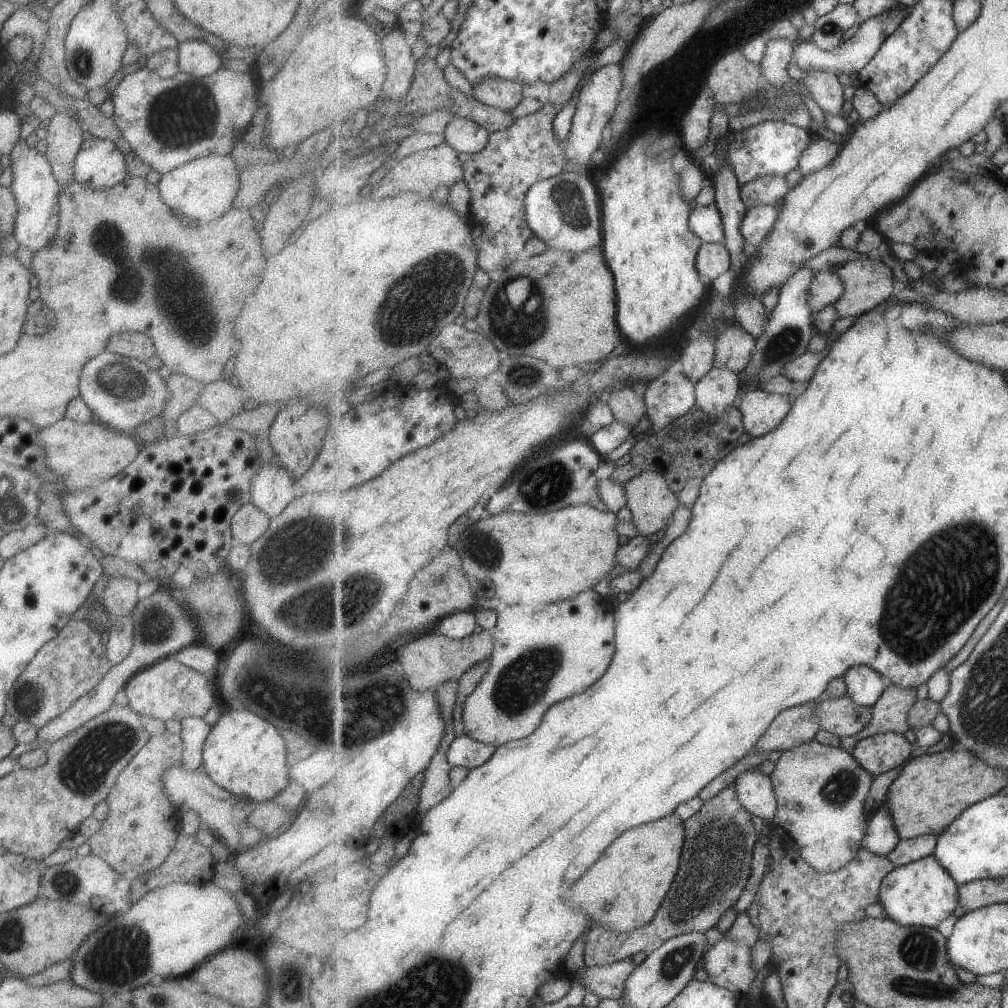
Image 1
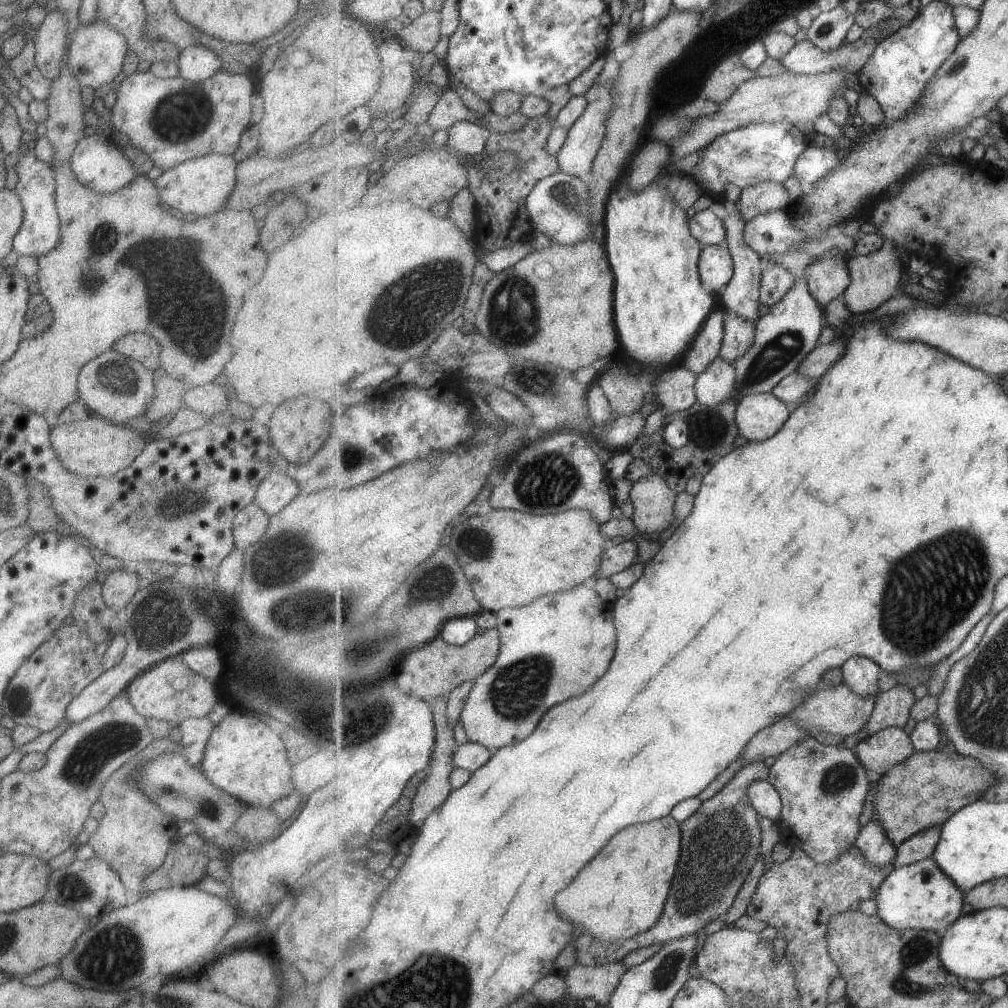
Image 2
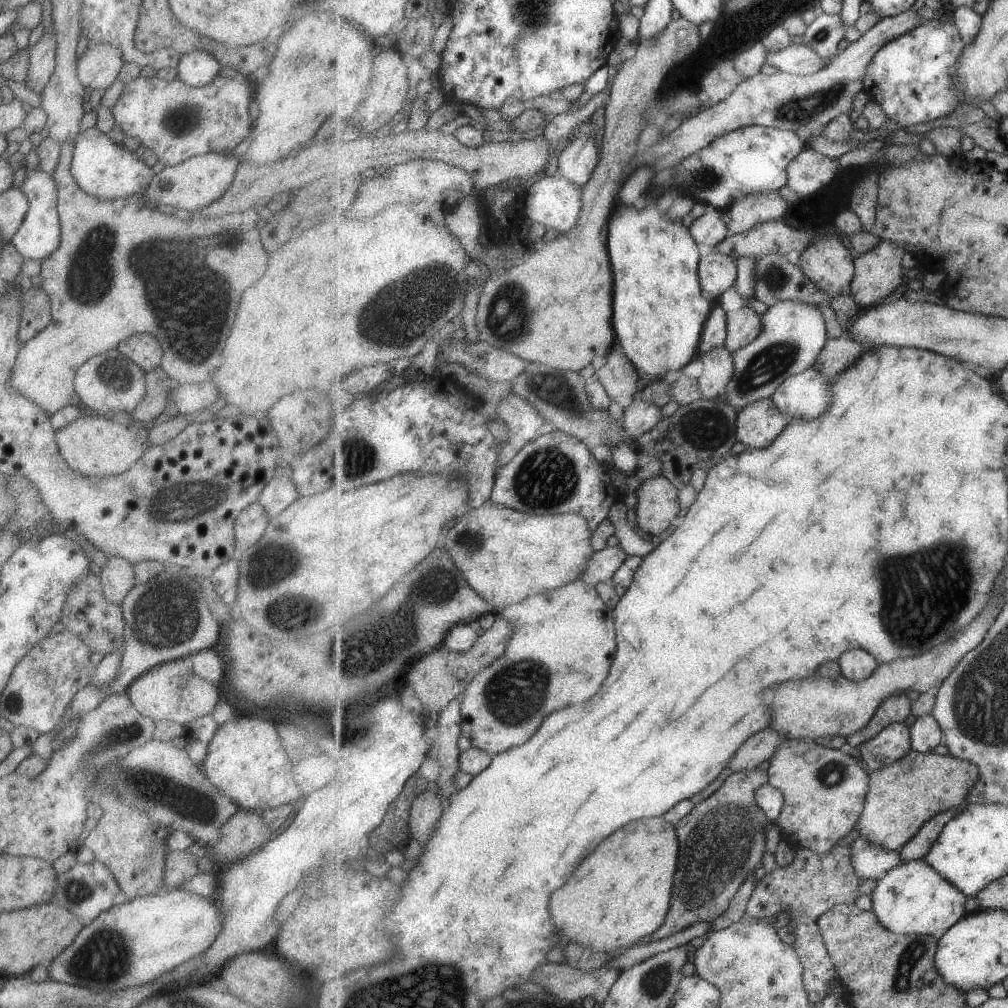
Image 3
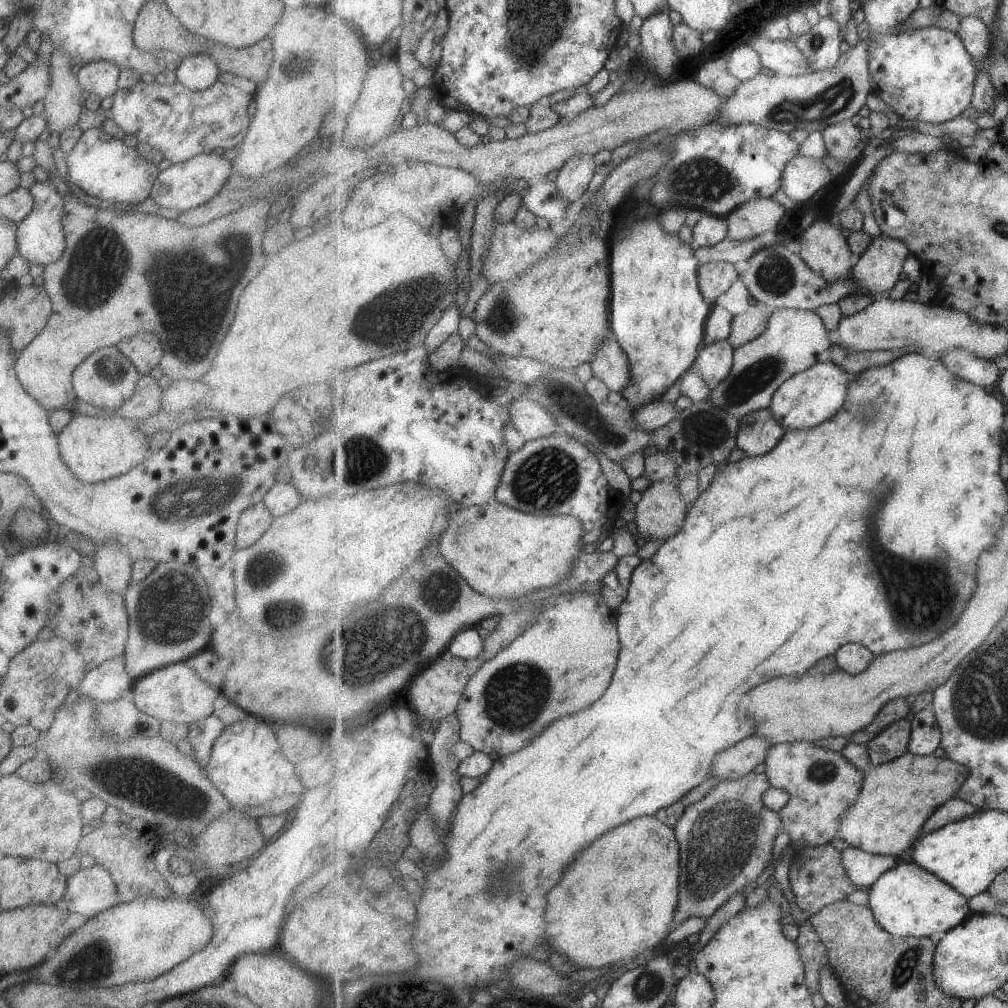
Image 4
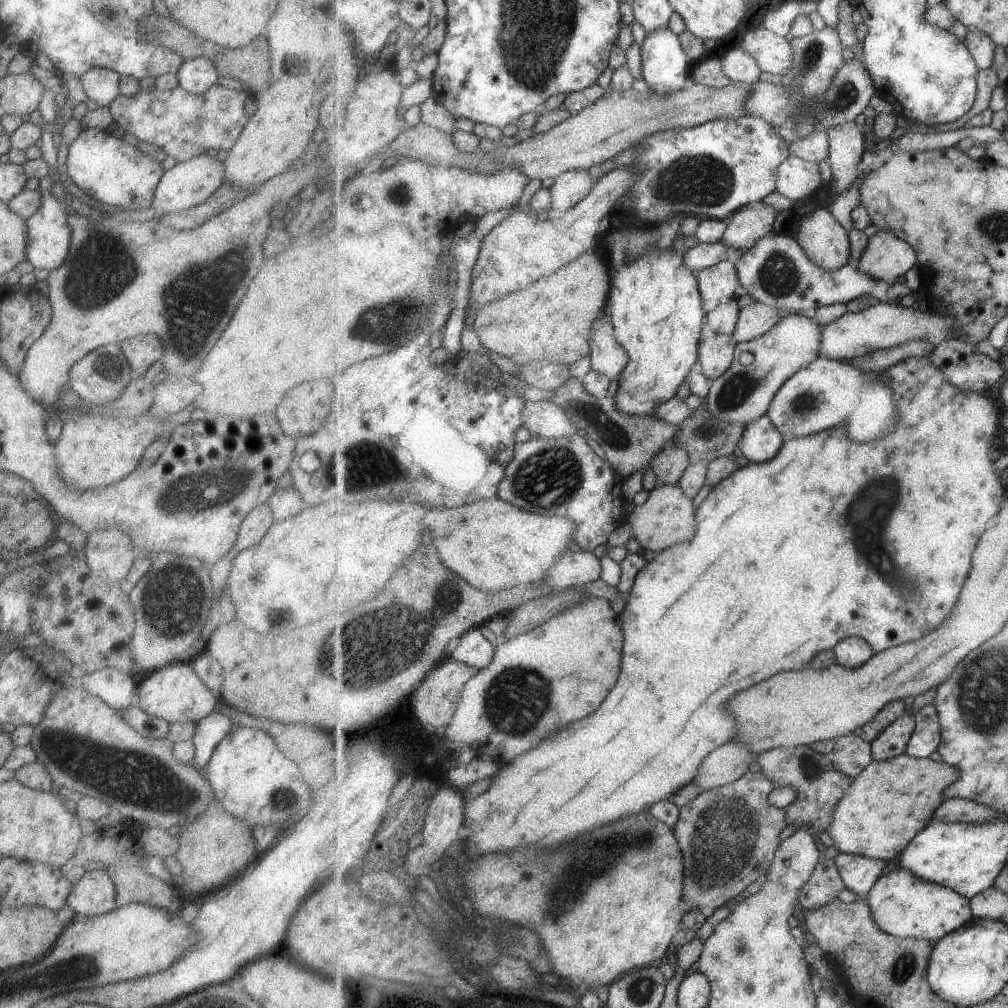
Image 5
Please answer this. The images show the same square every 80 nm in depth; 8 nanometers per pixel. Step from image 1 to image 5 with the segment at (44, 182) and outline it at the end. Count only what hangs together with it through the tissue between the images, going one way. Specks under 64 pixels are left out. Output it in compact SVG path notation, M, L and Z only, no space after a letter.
M41 191L40 203L37 210L24 220L25 236L25 256L27 262L33 268L39 270L52 271L65 260L69 250L70 232L65 218L65 207L61 205L58 198L49 191Z

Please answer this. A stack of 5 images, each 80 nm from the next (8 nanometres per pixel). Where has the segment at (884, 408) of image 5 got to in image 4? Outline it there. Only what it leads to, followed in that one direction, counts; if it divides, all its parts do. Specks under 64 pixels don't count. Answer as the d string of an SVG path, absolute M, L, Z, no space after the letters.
M833 361L818 362L807 370L788 378L774 394L770 409L773 416L787 429L805 430L833 418L844 405L852 375L841 370Z

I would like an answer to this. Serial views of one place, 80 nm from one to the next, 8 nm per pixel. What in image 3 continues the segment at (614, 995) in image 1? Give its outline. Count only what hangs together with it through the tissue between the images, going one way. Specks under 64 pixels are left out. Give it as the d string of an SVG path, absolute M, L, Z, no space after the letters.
M547 964L533 974L533 980L545 985L551 994L560 999L575 1002L593 997L603 1004L621 973L616 967L586 971L569 964Z

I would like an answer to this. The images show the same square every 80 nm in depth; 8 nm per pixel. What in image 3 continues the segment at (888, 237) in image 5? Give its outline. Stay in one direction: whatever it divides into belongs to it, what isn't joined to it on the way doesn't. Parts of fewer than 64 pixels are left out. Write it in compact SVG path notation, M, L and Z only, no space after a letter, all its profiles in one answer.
M881 239L875 248L871 248L867 254L860 255L855 259L856 274L845 293L852 295L862 310L877 305L882 300L897 296L906 283L903 268L905 252L908 251L903 246L899 246L897 242Z

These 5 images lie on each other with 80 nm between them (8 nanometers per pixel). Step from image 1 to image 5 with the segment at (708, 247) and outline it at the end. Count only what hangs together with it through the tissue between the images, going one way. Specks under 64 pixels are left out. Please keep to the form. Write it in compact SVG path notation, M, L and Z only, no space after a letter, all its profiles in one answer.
M733 261L704 268L697 274L702 298L708 308L733 298L735 288L740 284L738 266Z

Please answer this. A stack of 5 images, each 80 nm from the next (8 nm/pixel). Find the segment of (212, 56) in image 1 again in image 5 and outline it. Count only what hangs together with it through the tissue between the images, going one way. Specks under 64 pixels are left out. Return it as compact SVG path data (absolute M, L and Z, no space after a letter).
M197 57L183 61L175 75L183 90L191 94L201 94L215 84L218 72L207 57Z

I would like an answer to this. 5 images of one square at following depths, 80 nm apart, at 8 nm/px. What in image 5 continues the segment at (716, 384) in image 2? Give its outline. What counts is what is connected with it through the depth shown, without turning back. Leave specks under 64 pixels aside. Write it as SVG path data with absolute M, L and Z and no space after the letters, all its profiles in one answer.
M705 335L699 343L696 370L715 380L731 368L738 342L733 335Z

